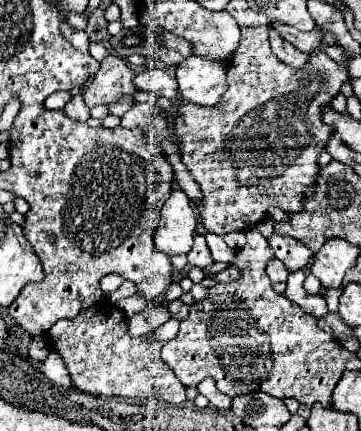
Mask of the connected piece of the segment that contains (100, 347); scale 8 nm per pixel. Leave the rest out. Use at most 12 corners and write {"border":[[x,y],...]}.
{"border":[[109,302],[47,344],[85,393],[183,404],[163,344]]}

